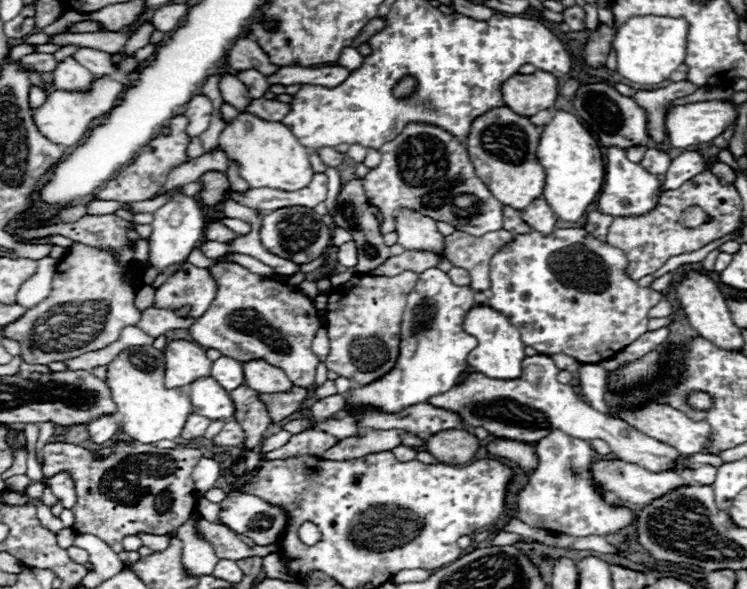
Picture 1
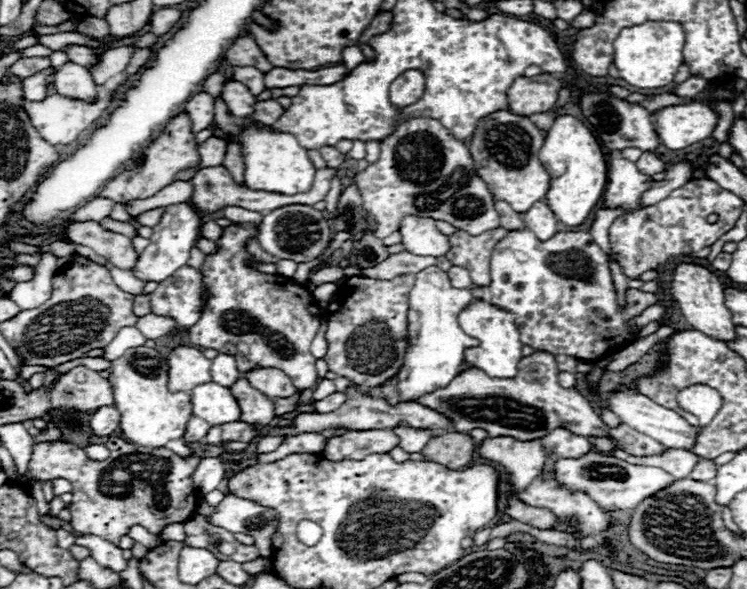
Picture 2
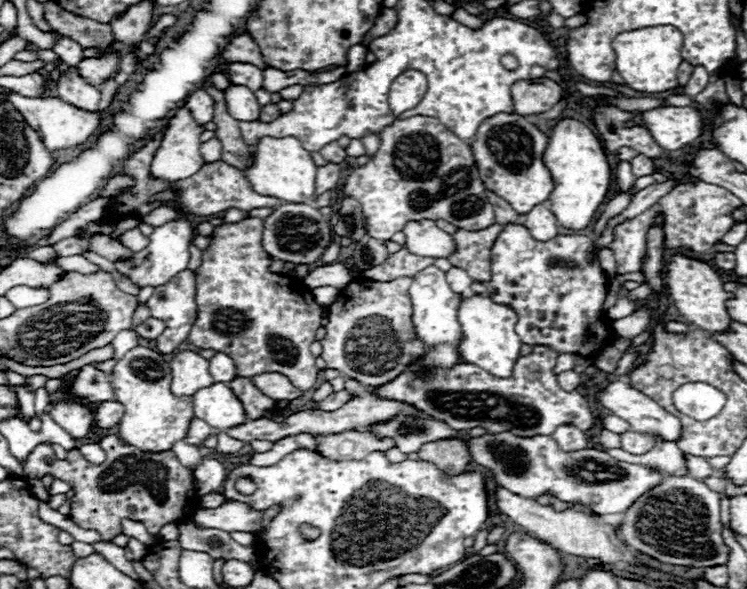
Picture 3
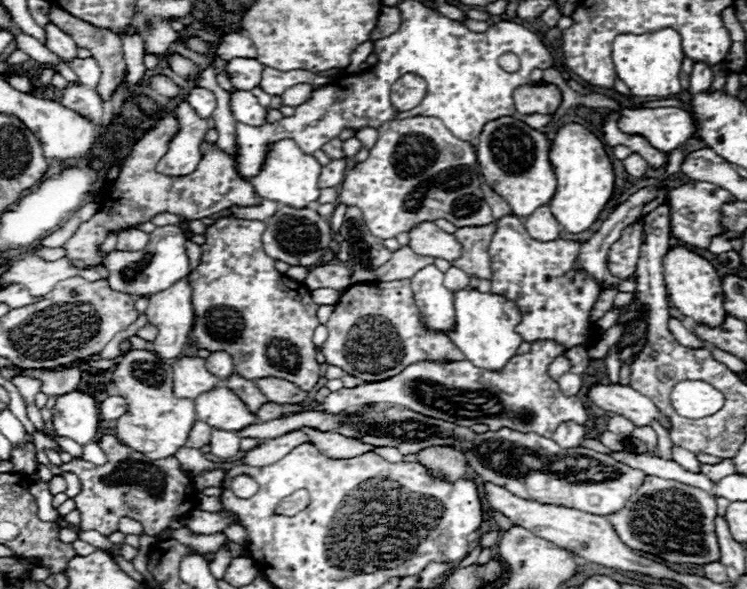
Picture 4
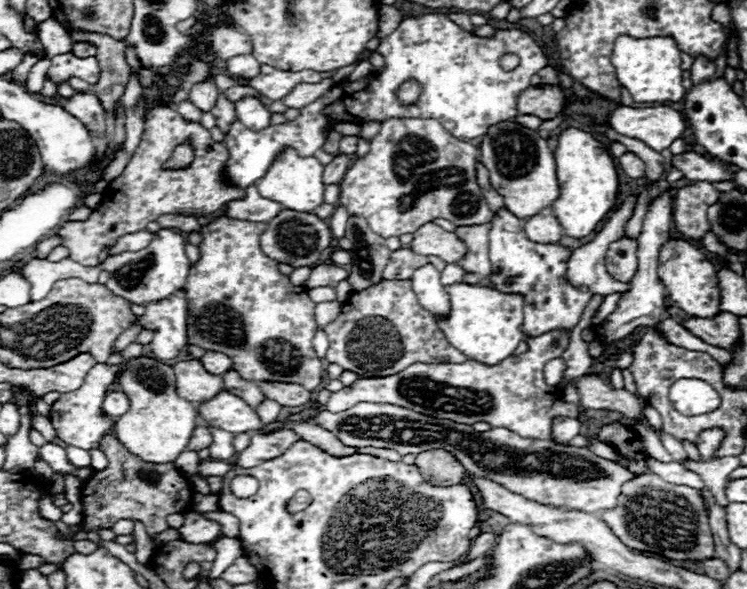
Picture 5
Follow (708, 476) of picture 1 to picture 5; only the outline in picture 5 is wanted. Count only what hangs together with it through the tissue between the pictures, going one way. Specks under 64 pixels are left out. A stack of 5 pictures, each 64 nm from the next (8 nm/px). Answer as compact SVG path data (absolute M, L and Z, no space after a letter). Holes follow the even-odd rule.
M660 434L660 440L662 440L662 444L664 444L664 448L672 454L672 458L676 460L676 462L684 462L684 460L690 460L690 456L686 454L686 450L684 450L684 446L676 440L676 438L672 438L670 434Z

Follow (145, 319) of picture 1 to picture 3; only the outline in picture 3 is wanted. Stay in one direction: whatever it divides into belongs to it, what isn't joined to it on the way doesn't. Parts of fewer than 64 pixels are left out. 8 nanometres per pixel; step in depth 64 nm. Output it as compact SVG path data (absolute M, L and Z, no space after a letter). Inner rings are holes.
M148 318L144 320L142 324L136 326L136 332L146 338L146 340L156 340L162 332L164 332L164 322L162 320L154 320L154 318Z

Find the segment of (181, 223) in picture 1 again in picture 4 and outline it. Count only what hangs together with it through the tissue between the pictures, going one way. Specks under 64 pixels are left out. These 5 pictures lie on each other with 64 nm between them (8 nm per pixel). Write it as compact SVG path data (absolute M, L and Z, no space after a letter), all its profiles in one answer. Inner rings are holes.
M160 226L150 234L150 242L144 250L138 252L112 252L104 258L104 268L108 270L108 282L116 292L130 296L156 294L164 288L170 288L176 280L190 274L186 244L188 234L182 226Z

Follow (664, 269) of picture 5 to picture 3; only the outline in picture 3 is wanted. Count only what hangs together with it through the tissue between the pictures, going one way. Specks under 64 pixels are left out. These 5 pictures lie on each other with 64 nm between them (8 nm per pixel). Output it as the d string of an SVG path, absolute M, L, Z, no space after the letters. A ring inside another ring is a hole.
M674 256L670 266L668 266L668 292L670 298L674 300L676 308L680 310L680 314L694 326L698 326L700 330L706 330L708 334L716 334L716 332L726 332L730 326L730 316L726 310L726 298L728 292L722 288L722 280L716 274L716 270L700 260L692 260L686 256Z

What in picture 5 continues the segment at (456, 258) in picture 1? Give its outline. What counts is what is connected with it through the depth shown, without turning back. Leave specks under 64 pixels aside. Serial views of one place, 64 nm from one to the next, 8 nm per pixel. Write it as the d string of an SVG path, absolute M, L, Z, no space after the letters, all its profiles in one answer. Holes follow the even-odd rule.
M480 224L476 228L456 228L456 236L466 244L466 256L460 260L464 272L476 272L480 276L492 274L492 264L488 258L490 224Z

